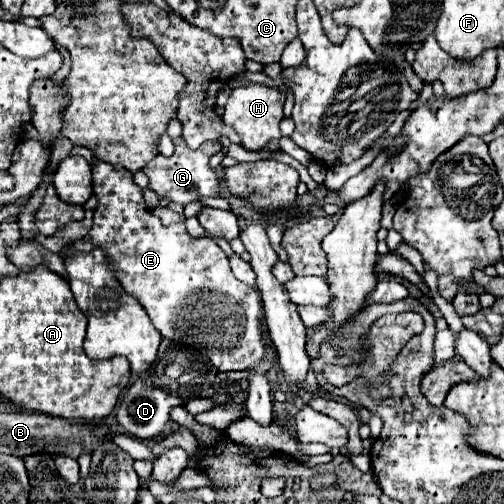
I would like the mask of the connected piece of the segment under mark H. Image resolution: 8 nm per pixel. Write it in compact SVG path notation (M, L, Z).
M248 84L248 86L232 90L232 94L224 106L226 112L224 112L222 120L236 128L236 132L242 138L242 146L246 150L258 152L258 150L266 148L272 140L280 140L280 136L282 136L280 120L284 118L284 114L282 114L284 100L286 100L286 96L276 88L268 88L262 84Z

